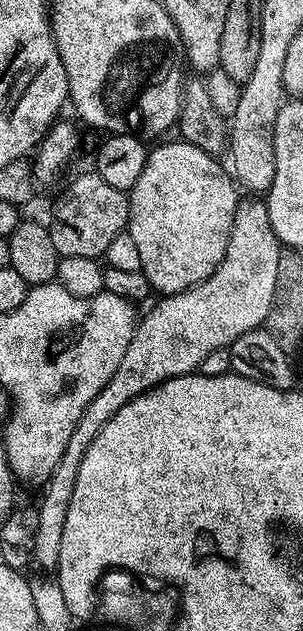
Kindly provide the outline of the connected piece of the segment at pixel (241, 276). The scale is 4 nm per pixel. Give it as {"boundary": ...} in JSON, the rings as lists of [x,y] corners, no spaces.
{"boundary":[[[241,201],[236,208],[234,224],[230,230],[230,240],[226,244],[226,252],[222,256],[222,264],[204,282],[192,286],[180,294],[161,297],[160,303],[139,319],[134,336],[130,340],[130,348],[126,348],[126,356],[122,356],[122,364],[118,364],[118,372],[110,376],[110,384],[90,400],[86,412],[76,421],[74,432],[70,432],[70,440],[66,443],[66,452],[62,452],[54,472],[42,484],[44,490],[40,494],[40,507],[36,510],[36,531],[32,534],[32,558],[44,570],[55,571],[60,565],[62,552],[62,528],[66,528],[66,512],[70,512],[70,500],[74,500],[74,484],[78,484],[78,468],[82,468],[82,456],[86,456],[86,448],[110,424],[110,420],[121,408],[126,408],[130,400],[141,398],[148,390],[163,387],[166,380],[177,378],[183,374],[199,371],[202,360],[210,356],[210,352],[227,350],[238,336],[251,330],[261,329],[271,310],[275,294],[275,280],[278,275],[278,264],[282,255],[282,247],[274,228],[270,224],[267,201]]]}

